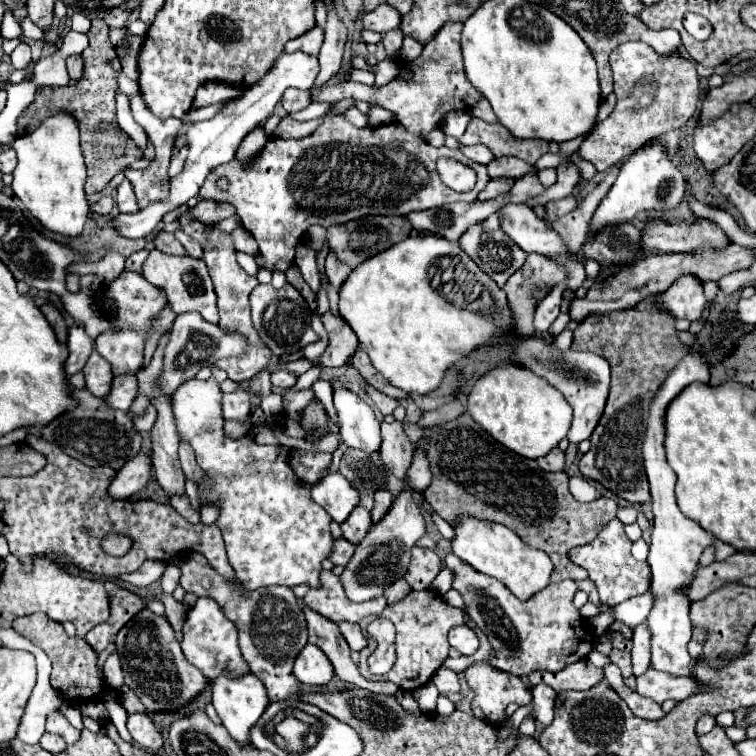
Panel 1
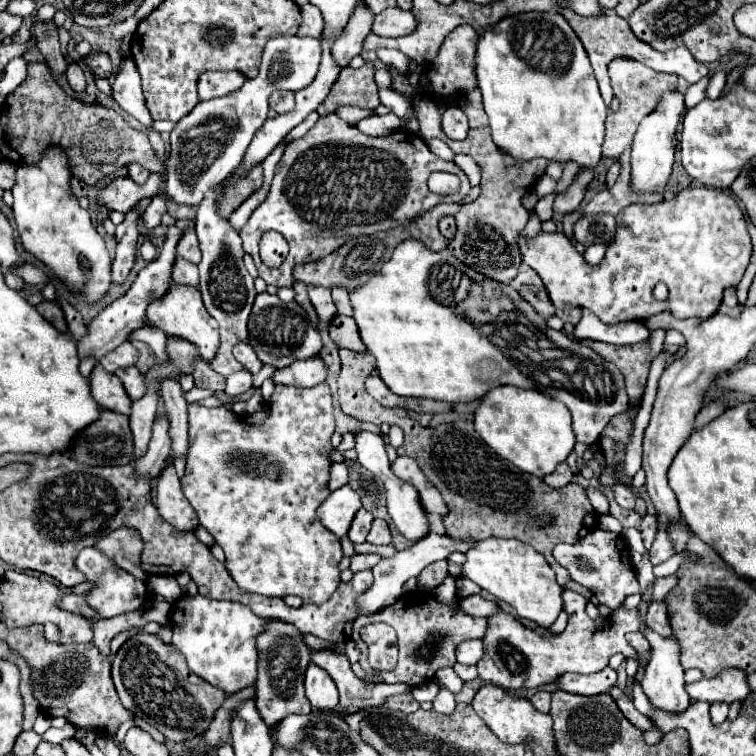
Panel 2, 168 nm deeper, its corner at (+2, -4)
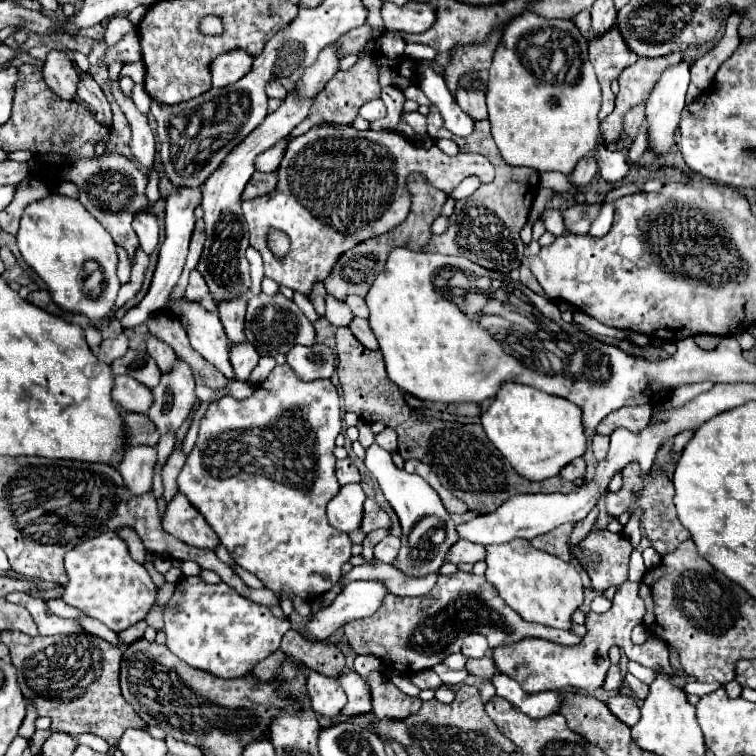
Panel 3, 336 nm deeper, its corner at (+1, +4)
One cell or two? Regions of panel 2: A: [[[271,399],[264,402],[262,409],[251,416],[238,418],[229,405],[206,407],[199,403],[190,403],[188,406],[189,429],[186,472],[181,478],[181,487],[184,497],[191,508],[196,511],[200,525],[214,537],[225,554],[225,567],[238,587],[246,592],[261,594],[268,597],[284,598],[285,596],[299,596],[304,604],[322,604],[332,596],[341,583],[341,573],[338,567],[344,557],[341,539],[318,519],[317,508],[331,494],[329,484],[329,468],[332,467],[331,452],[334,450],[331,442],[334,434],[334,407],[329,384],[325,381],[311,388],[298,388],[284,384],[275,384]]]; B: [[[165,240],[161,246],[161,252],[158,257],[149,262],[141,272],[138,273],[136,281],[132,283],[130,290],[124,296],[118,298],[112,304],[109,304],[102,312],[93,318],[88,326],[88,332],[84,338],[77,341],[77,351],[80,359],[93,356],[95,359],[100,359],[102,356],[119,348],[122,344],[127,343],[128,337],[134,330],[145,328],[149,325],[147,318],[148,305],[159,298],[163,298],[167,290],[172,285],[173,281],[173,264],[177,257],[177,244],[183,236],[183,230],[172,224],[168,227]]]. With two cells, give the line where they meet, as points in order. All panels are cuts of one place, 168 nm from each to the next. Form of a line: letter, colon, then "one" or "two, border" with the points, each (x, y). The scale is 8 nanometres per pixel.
A: one
B: one

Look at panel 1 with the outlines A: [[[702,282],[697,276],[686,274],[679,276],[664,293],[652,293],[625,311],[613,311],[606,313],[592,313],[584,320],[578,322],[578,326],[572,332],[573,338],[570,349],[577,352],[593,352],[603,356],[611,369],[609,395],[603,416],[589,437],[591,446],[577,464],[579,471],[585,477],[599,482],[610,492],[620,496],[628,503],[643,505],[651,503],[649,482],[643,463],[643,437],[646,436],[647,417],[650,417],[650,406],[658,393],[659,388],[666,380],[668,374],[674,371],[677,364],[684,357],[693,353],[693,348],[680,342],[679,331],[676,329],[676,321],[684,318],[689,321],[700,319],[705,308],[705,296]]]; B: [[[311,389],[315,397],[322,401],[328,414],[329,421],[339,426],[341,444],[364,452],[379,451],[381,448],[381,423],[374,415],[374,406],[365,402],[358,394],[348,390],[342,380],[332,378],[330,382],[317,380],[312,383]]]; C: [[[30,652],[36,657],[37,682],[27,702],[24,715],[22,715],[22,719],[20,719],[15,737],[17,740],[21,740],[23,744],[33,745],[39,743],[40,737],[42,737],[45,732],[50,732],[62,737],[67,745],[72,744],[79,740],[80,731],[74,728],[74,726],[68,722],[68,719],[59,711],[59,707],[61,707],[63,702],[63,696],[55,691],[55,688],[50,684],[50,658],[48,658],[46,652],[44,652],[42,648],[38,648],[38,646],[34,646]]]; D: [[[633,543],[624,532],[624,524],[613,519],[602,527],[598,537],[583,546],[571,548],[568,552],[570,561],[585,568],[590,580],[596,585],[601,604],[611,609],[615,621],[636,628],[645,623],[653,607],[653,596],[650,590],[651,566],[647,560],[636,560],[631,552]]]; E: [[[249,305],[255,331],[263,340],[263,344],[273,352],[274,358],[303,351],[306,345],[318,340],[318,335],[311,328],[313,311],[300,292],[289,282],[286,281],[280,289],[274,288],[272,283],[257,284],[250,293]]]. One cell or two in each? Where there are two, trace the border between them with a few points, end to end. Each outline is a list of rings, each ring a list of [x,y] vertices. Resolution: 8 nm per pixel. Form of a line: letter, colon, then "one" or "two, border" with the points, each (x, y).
A: two, border (661, 293), (655, 301), (676, 319)
B: two, border (329, 382), (332, 403), (337, 423)
C: two, border (58, 710), (54, 709), (45, 717), (45, 731)
D: two, border (648, 591), (630, 597), (610, 608)
E: one

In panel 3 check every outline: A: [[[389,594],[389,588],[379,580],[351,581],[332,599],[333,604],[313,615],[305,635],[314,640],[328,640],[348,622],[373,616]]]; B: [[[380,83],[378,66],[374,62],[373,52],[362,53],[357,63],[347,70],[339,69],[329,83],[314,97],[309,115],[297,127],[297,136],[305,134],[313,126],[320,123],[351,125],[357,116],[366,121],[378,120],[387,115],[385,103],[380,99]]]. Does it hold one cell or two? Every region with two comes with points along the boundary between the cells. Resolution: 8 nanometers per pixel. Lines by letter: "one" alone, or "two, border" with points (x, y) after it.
A: one
B: two, border (379, 99), (374, 98), (366, 101), (357, 110), (358, 115)

